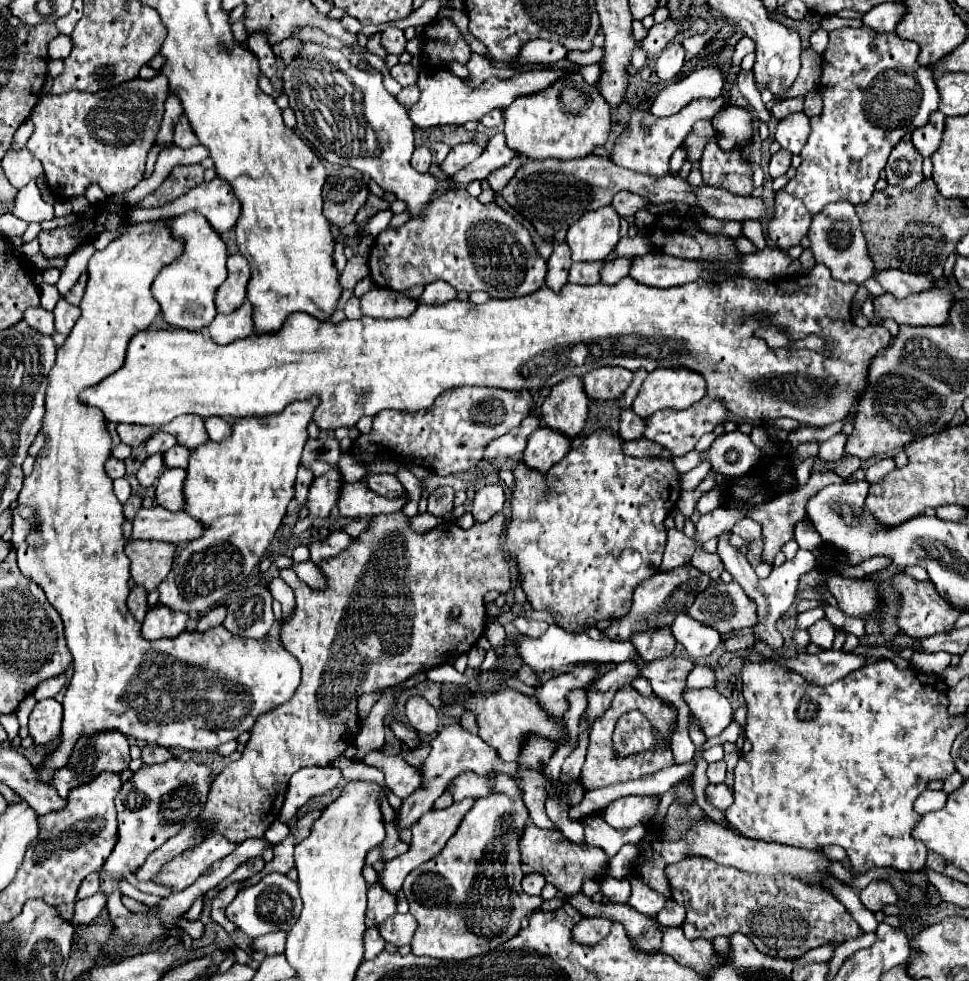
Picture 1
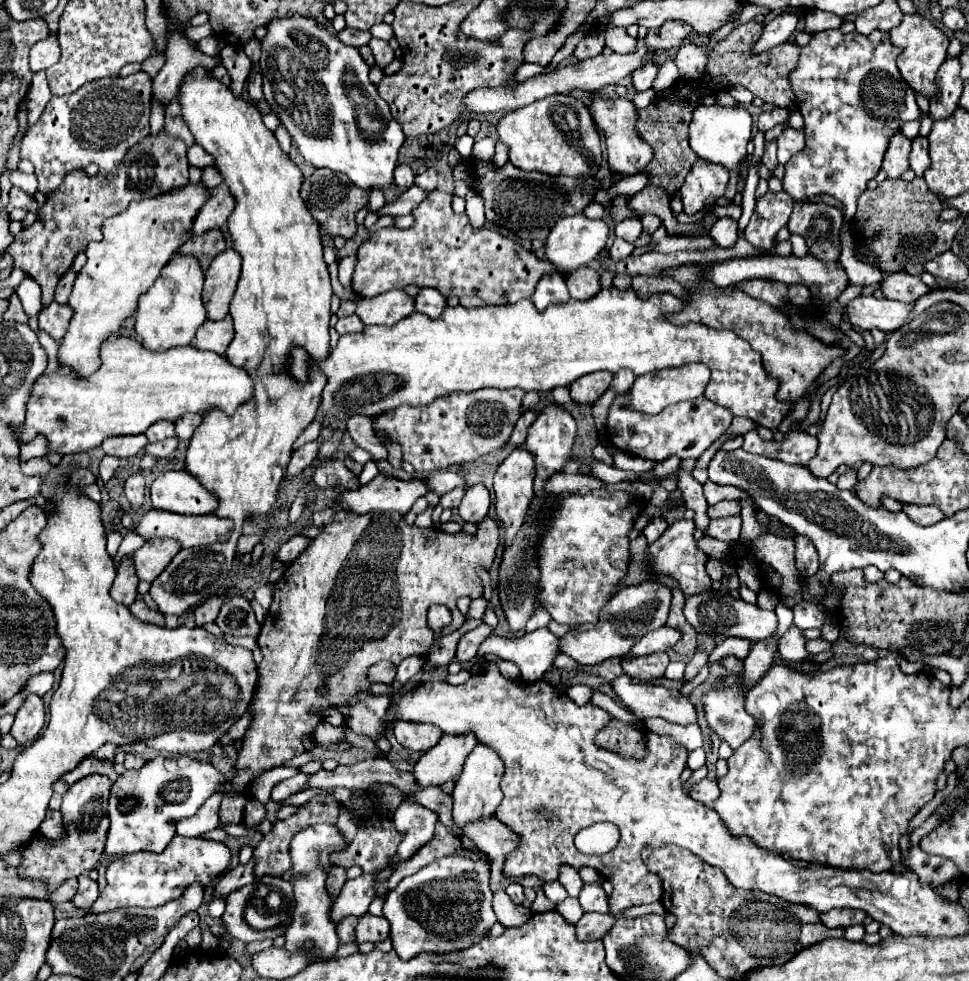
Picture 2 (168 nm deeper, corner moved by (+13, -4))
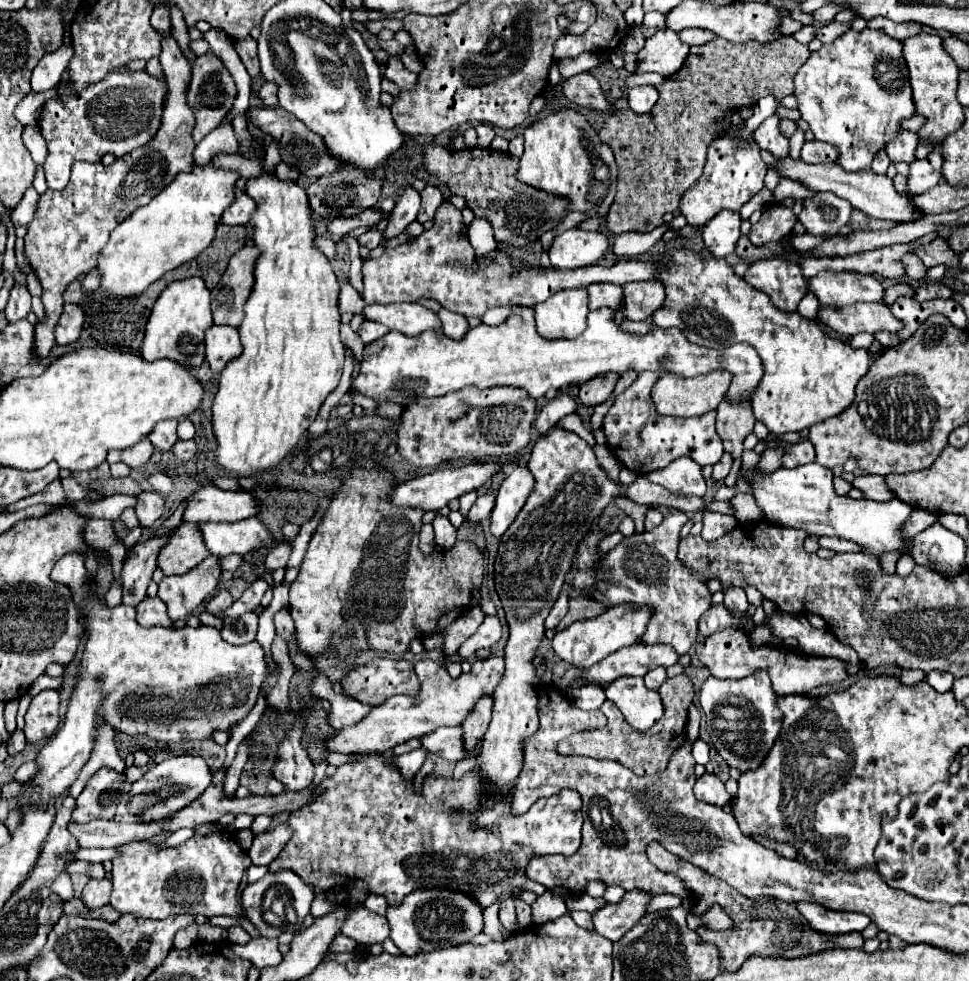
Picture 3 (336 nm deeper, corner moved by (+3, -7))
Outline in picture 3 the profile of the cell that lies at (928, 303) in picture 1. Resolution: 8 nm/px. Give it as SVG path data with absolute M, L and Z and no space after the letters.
M854 303L850 307L820 305L816 319L826 327L830 327L832 331L846 337L862 331L898 333L902 329L902 321L892 317L888 305L884 303Z

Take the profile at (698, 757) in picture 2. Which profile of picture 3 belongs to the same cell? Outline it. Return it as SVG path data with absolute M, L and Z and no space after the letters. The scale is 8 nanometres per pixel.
M696 739L696 741L692 741L692 755L694 755L696 763L702 763L702 765L706 765L706 763L710 761L708 753L710 753L710 749L708 749L708 745L706 745L702 739Z

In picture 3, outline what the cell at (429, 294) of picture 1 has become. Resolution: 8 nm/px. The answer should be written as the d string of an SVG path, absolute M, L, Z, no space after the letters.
M440 309L440 319L442 319L442 331L446 337L450 339L462 339L462 335L466 335L468 331L468 321L464 315L458 313L450 313L448 309Z

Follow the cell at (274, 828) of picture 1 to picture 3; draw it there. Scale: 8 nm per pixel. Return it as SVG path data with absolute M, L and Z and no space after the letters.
M182 828L172 833L172 835L168 837L165 842L158 843L156 846L159 849L161 849L162 847L176 846L192 838L194 835L195 835L195 829Z

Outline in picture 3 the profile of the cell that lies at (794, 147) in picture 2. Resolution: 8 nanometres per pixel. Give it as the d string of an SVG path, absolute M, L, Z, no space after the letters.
M806 141L800 153L800 159L806 163L826 163L838 159L838 149L822 141Z

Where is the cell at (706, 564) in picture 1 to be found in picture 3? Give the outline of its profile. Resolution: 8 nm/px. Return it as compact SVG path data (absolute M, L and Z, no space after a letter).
M682 511L666 513L664 521L652 531L624 537L614 549L602 555L596 571L598 581L590 591L586 591L590 599L606 607L620 603L650 607L652 617L638 643L670 645L674 651L678 651L678 655L690 651L698 637L698 619L710 607L710 593L706 583L698 581L696 575L688 571L676 557L680 541L678 533L686 521L688 517Z

